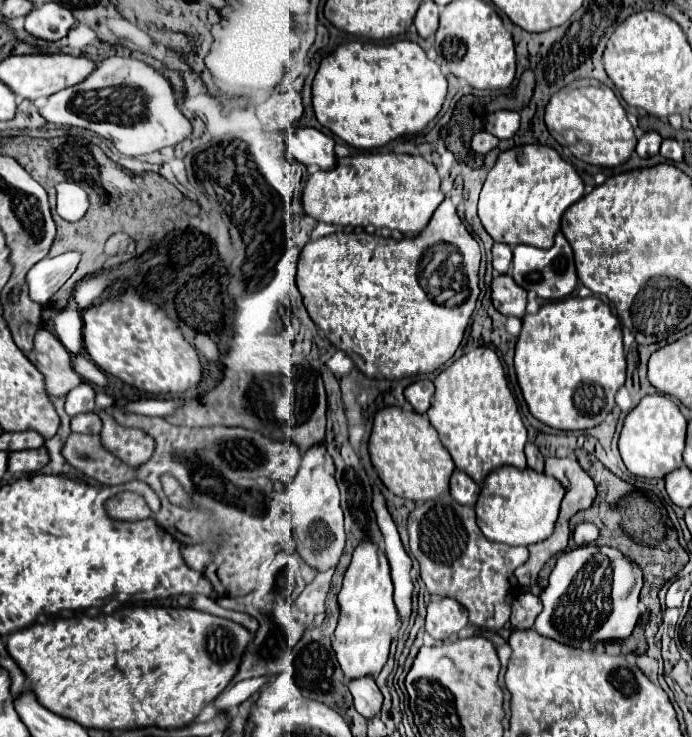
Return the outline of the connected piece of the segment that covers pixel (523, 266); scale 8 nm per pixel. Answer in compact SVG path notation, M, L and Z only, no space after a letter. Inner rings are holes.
M557 232L555 244L549 250L533 248L527 244L515 246L513 248L513 278L517 284L525 290L533 290L539 298L543 300L563 300L567 298L575 286L577 286L577 272L575 272L575 262L573 262L573 250L565 236Z

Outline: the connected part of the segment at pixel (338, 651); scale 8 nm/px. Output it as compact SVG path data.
M365 542L353 552L351 566L345 572L343 588L339 592L339 608L341 608L341 614L339 614L335 634L333 634L333 652L343 670L345 682L349 682L355 710L367 720L371 720L381 712L383 696L375 680L367 676L377 676L381 668L385 666L387 656L389 656L389 646L393 640L393 632L399 622L399 612L393 602L389 560L385 552L381 552L375 544Z

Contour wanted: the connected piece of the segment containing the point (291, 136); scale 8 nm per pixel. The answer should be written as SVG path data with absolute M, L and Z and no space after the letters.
M297 128L295 132L285 134L289 152L301 164L317 164L321 170L329 170L335 166L333 138L325 136L315 128Z

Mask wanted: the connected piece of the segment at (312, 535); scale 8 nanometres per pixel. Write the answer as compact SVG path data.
M323 444L311 446L301 460L301 468L295 480L287 486L287 498L291 504L291 522L293 536L297 542L299 556L315 566L319 572L337 566L343 546L345 546L345 530L343 530L343 510L339 504L339 488L335 480L335 464Z

